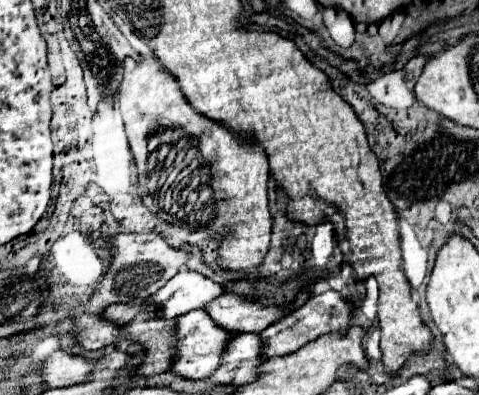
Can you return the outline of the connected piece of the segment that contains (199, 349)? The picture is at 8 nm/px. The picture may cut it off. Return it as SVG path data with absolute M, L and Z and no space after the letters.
M196 309L192 313L178 317L178 353L174 357L172 371L180 377L190 377L190 379L210 377L214 369L218 369L218 363L222 363L222 357L226 357L226 345L234 337L236 337L234 333L218 329L218 325L210 321L210 315L204 309Z

